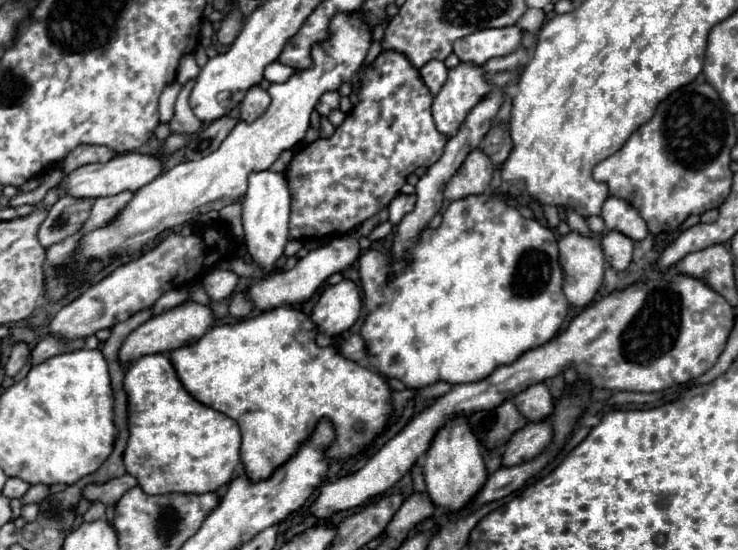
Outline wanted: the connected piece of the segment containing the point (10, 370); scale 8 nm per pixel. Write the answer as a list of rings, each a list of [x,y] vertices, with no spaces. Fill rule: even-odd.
[[[26,343],[16,345],[16,347],[12,349],[12,355],[10,355],[8,363],[6,363],[6,375],[8,375],[8,377],[14,377],[14,375],[24,367],[28,355],[30,355],[30,349],[28,349]]]

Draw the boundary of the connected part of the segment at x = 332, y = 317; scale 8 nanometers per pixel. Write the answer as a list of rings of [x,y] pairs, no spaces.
[[[342,279],[338,285],[324,289],[312,311],[312,321],[320,331],[340,335],[356,323],[360,307],[362,299],[358,285],[350,279]]]

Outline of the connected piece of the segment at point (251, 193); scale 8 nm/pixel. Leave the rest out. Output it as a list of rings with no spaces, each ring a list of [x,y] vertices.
[[[258,171],[248,177],[248,191],[244,195],[242,223],[246,233],[246,249],[256,259],[256,265],[270,269],[284,253],[288,243],[288,217],[290,217],[290,191],[284,173]]]

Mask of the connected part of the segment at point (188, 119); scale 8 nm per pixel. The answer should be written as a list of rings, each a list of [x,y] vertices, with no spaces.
[[[188,81],[176,99],[174,117],[168,123],[170,131],[174,131],[174,133],[190,133],[192,135],[202,127],[202,123],[194,117],[190,105],[188,105],[188,87],[192,87],[192,85],[194,85],[194,81]]]

